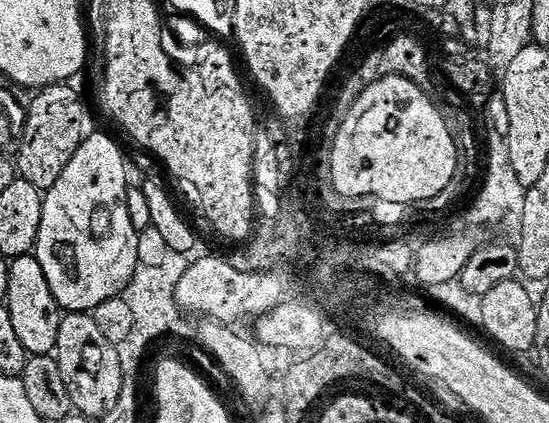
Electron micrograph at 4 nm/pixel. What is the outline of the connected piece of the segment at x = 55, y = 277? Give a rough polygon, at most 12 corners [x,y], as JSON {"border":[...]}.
{"border":[[93,132],[43,195],[35,258],[61,311],[123,295],[128,166]]}

